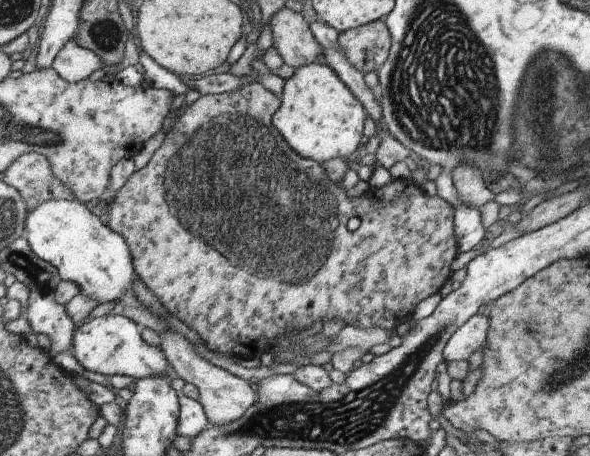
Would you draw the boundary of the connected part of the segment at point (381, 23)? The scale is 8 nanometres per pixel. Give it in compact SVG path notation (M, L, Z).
M383 18L339 34L347 60L364 75L378 71L388 57L391 35Z

